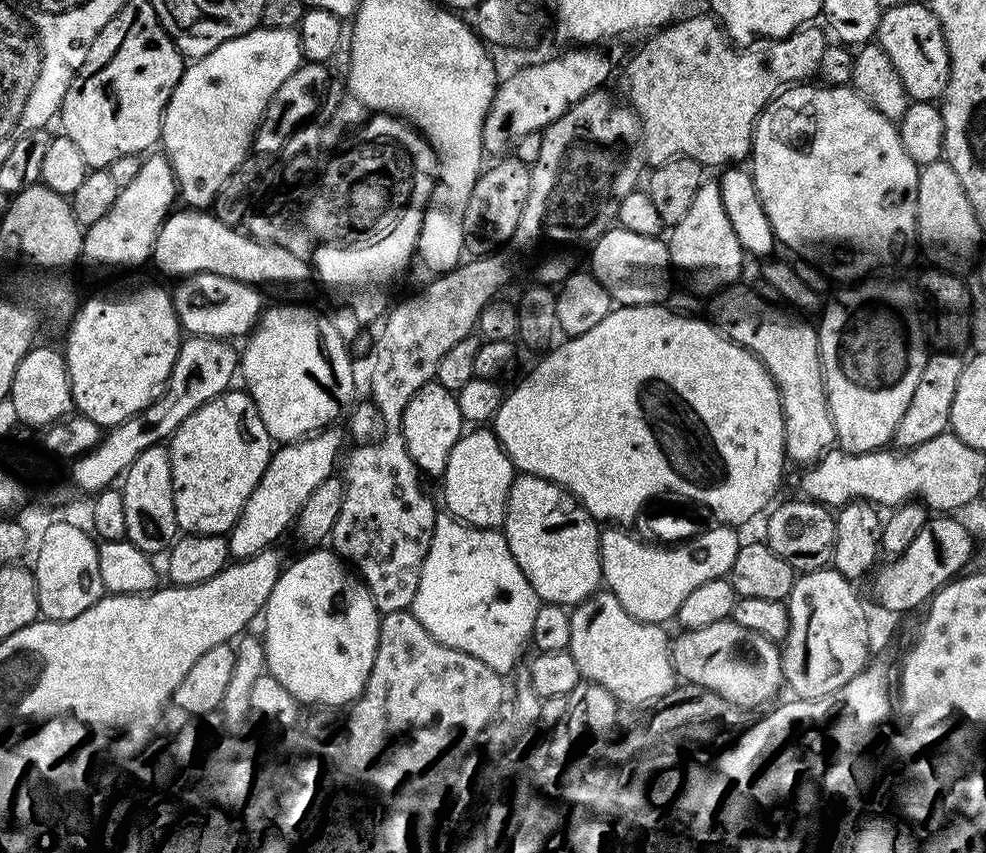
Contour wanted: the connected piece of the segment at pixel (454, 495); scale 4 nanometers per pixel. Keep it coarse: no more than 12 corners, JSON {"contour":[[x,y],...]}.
{"contour":[[476,426],[450,450],[444,504],[499,529],[514,469],[495,431]]}

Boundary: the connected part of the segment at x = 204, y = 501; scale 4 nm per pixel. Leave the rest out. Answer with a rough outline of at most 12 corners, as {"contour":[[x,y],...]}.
{"contour":[[247,391],[167,441],[181,533],[232,531],[274,451]]}

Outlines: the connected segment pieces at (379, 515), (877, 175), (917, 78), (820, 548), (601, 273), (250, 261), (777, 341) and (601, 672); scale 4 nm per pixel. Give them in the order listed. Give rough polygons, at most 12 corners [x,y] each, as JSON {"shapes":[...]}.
{"shapes":[[[465,259],[387,309],[330,548],[406,612],[435,502],[400,419],[516,268]],[[851,86],[764,108],[772,232],[833,281],[908,264],[920,168]],[[927,3],[880,13],[875,43],[909,101],[936,102],[950,78]],[[784,500],[763,539],[797,573],[831,561],[836,517],[827,504]],[[613,226],[590,272],[617,305],[663,301],[670,261],[661,237]],[[173,211],[152,247],[168,276],[199,272],[292,288],[314,272],[296,252]],[[751,287],[715,293],[711,319],[766,366],[785,457],[836,444],[819,331]],[[607,590],[575,605],[568,651],[621,705],[677,687],[669,629]]]}

